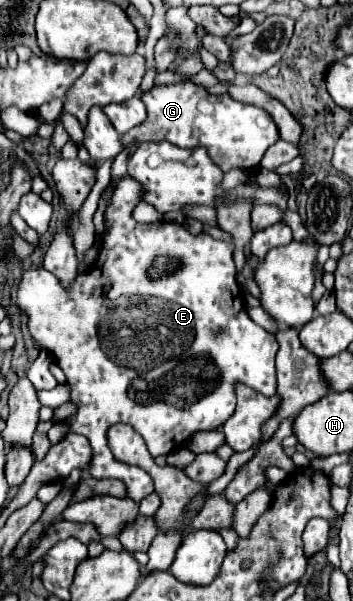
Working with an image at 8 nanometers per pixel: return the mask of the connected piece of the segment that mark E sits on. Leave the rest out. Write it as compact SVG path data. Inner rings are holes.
M125 173L104 214L105 235L99 259L85 275L75 279L71 291L63 291L57 277L45 269L25 271L17 289L17 305L29 317L31 335L57 357L57 365L63 369L67 385L71 387L69 401L77 407L77 413L63 421L67 425L65 435L85 435L93 447L93 467L89 475L95 479L123 481L127 497L137 503L153 493L153 479L143 469L113 459L107 445L107 429L117 423L127 423L143 435L153 457L169 455L181 449L193 433L217 429L233 415L237 383L263 395L273 395L277 391L275 355L279 349L275 335L255 325L245 313L243 291L235 279L233 247L205 233L195 237L179 223L137 223L133 209L141 197L143 185ZM157 257L169 257L179 263L179 267L161 279L151 279L149 269ZM137 297L145 297L149 305L139 307Z

